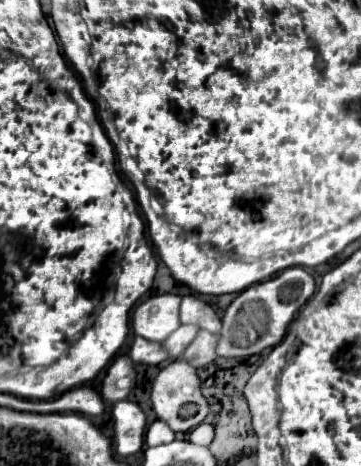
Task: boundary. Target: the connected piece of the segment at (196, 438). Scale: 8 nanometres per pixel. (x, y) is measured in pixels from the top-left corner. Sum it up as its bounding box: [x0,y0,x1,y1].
[189,424,213,446]

